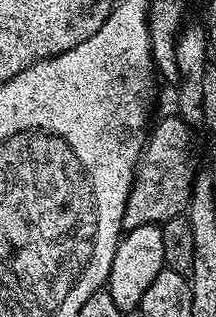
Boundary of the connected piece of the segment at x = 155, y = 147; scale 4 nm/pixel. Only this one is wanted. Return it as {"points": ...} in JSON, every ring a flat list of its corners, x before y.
{"points":[[178,114,166,116,157,125,153,125,140,159,136,163,131,192,124,204,122,216,127,231,135,227,164,225,187,211,194,181,194,169,192,170,190,162,190,130,191,125]]}

